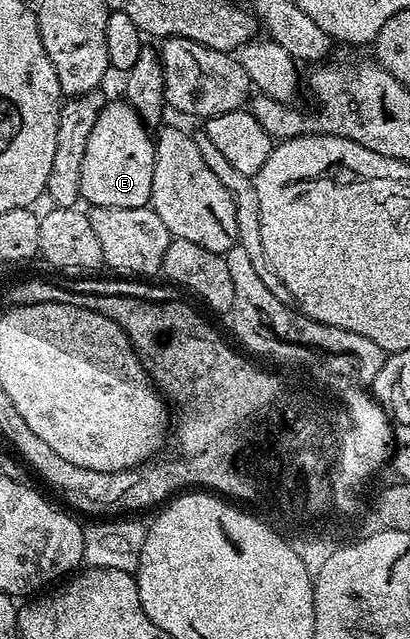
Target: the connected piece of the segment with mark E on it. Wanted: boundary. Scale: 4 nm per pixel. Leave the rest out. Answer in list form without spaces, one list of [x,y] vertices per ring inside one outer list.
[[[108,100],[93,123],[89,143],[85,143],[85,159],[81,159],[79,196],[88,206],[141,207],[151,200],[155,142],[148,126],[126,100]]]

